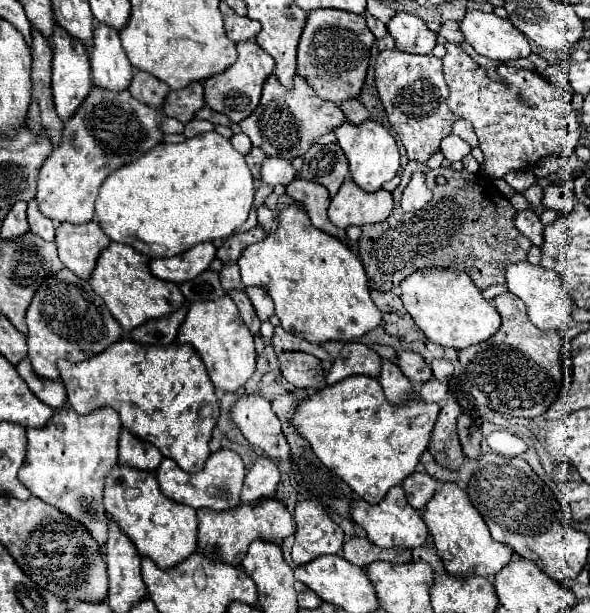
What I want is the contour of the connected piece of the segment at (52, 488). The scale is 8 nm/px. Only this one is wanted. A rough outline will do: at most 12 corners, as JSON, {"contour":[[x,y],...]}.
{"contour":[[65,405],[27,429],[19,481],[107,541],[119,415]]}

